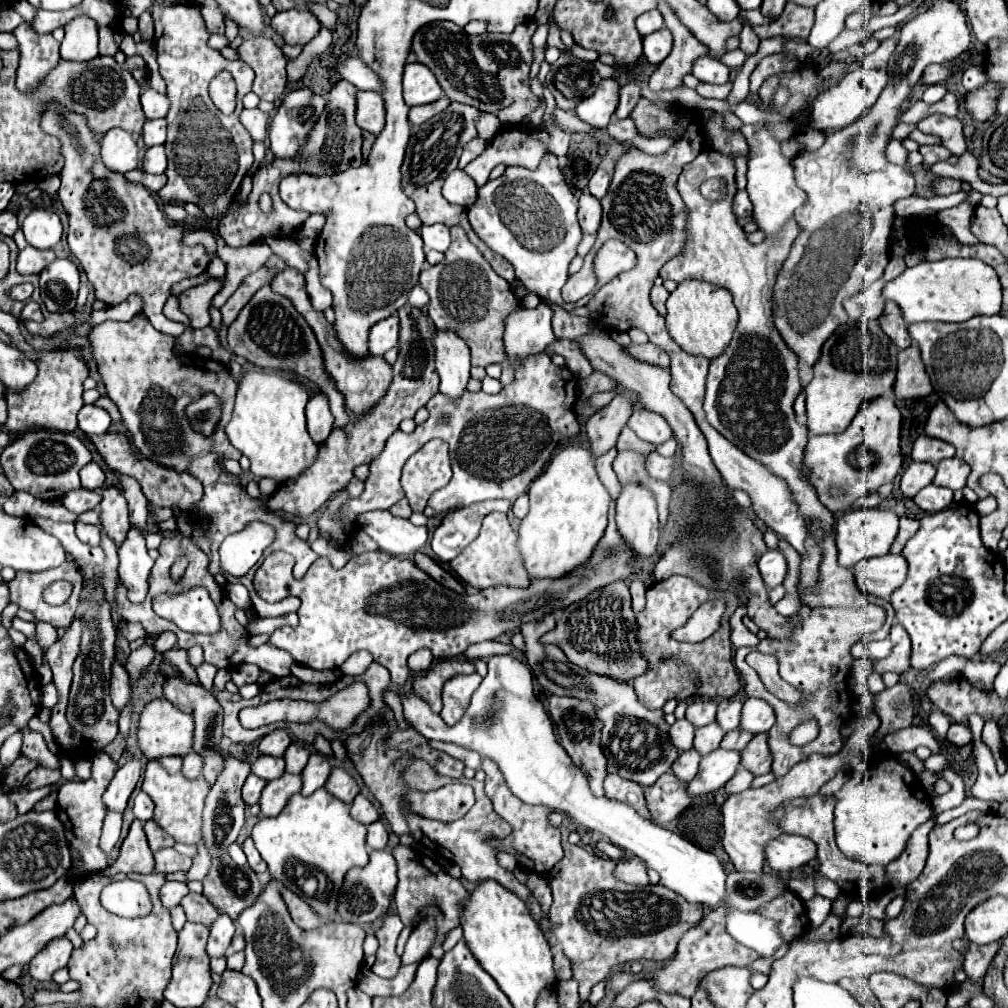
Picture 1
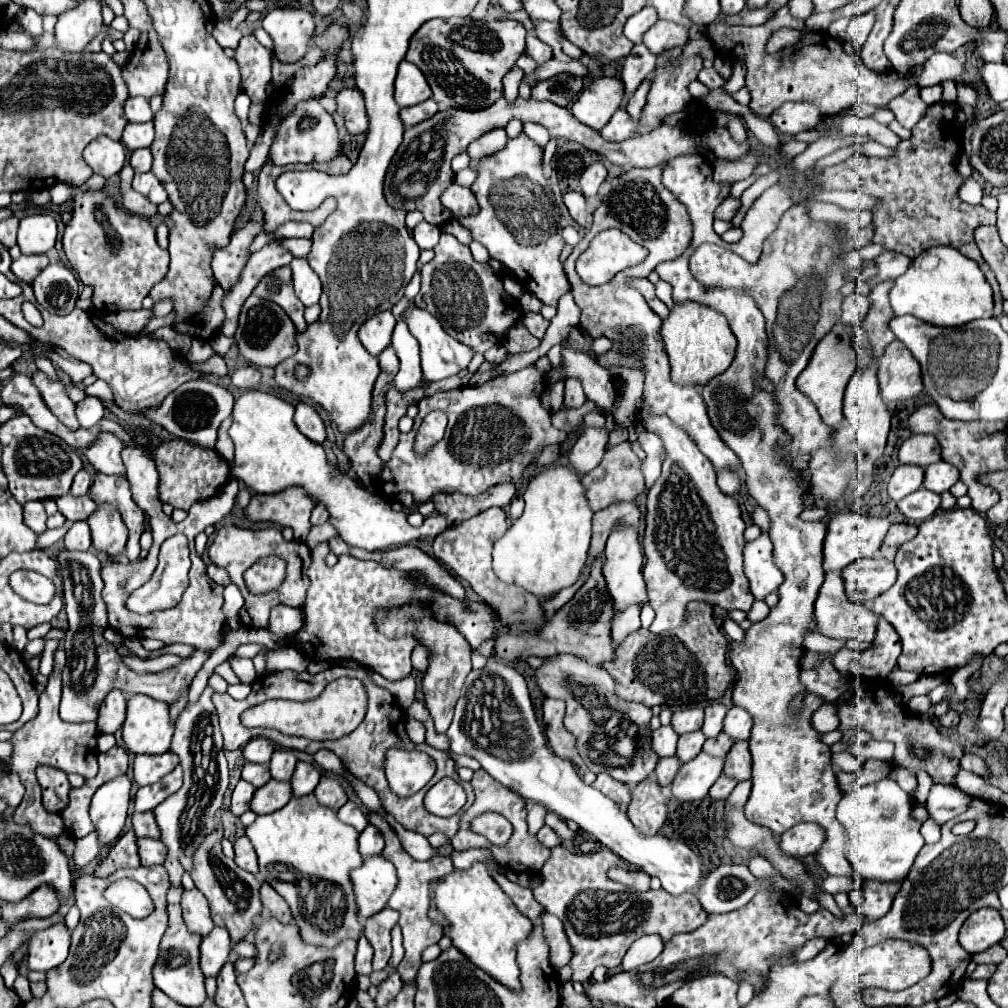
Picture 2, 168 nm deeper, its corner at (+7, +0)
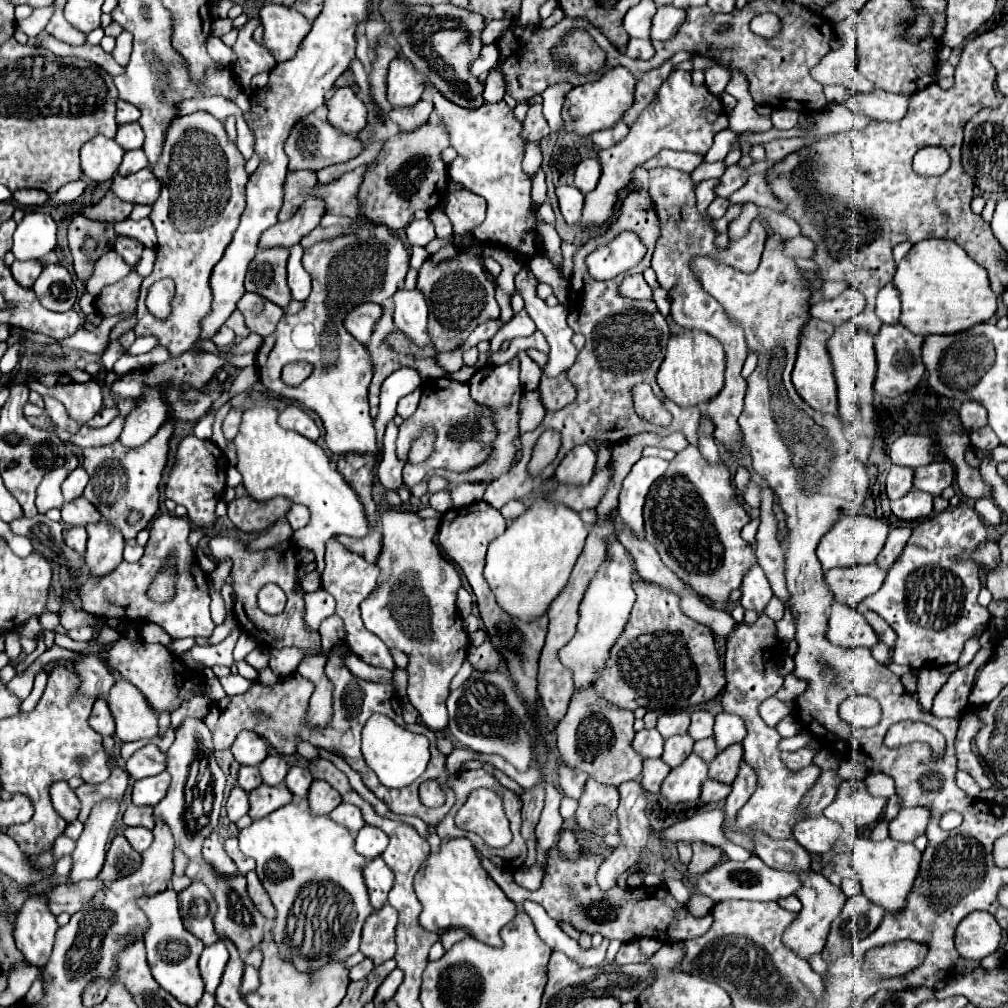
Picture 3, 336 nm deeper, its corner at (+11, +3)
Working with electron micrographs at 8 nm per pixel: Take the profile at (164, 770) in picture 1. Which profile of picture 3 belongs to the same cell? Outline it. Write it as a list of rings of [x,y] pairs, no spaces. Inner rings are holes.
[[[154,743],[144,745],[138,749],[128,761],[126,761],[126,771],[134,779],[144,779],[158,775],[160,771],[166,769],[166,755],[160,753],[160,749]]]

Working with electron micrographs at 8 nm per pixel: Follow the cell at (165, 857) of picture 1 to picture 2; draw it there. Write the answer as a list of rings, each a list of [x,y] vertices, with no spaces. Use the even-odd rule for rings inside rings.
[[[138,840],[138,854],[142,858],[142,866],[160,866],[168,858],[168,848],[160,840]]]

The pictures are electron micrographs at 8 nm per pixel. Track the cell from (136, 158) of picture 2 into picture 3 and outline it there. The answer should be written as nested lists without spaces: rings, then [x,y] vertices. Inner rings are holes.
[[[142,149],[126,151],[126,153],[124,153],[124,161],[120,163],[118,175],[120,175],[120,177],[126,177],[126,175],[130,175],[130,173],[136,173],[136,171],[144,169],[146,165],[148,165],[148,159],[144,157],[144,151],[142,151]]]

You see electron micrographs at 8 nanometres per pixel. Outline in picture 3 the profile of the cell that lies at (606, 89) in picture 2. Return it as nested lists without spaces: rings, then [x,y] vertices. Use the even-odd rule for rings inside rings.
[[[614,67],[606,71],[598,81],[586,83],[580,87],[572,87],[564,95],[564,105],[562,105],[562,119],[572,121],[574,133],[576,135],[592,135],[602,129],[614,127],[622,115],[630,109],[634,103],[634,89],[636,89],[636,79],[626,67]]]

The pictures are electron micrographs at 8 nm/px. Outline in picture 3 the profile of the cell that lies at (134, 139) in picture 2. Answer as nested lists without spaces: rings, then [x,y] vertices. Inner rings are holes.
[[[124,123],[118,127],[116,133],[116,143],[124,149],[124,151],[132,151],[132,149],[140,149],[144,143],[144,131],[140,129],[138,123]]]

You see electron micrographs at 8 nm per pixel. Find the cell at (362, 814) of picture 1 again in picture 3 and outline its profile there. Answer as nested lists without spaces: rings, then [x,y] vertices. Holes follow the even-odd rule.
[[[340,803],[332,813],[330,813],[330,819],[340,823],[342,827],[346,827],[350,833],[358,833],[366,823],[362,819],[362,813],[358,807],[354,805],[348,805],[348,803]]]

